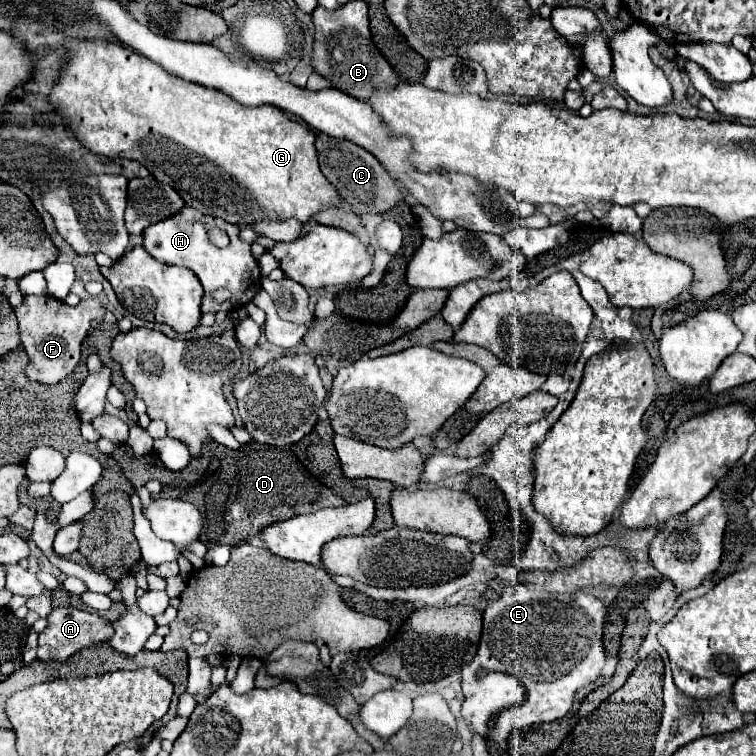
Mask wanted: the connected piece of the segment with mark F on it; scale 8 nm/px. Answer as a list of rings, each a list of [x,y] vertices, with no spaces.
[[[49,295],[25,297],[23,305],[15,309],[15,317],[19,321],[23,349],[31,359],[27,375],[39,383],[59,383],[61,379],[65,379],[79,363],[81,343],[91,329],[91,321],[103,319],[101,311],[105,309],[99,299],[87,299],[81,301],[77,307],[69,307],[67,303]]]

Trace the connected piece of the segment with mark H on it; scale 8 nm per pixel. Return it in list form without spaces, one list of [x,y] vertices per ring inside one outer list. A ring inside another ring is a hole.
[[[185,205],[177,215],[167,217],[159,223],[153,223],[149,229],[145,229],[143,233],[143,247],[149,251],[149,255],[153,255],[157,261],[165,263],[165,265],[183,265],[187,269],[191,269],[203,289],[205,289],[205,297],[201,303],[201,311],[233,311],[245,303],[249,303],[255,293],[261,291],[261,271],[259,271],[259,263],[257,259],[251,255],[251,245],[239,239],[239,227],[233,223],[227,223],[219,217],[211,217],[211,215],[203,215],[197,209]],[[211,227],[221,227],[227,231],[231,243],[223,249],[215,247],[209,243],[207,239],[207,231]],[[217,289],[229,289],[231,291],[231,299],[217,303],[213,299],[213,291]]]

